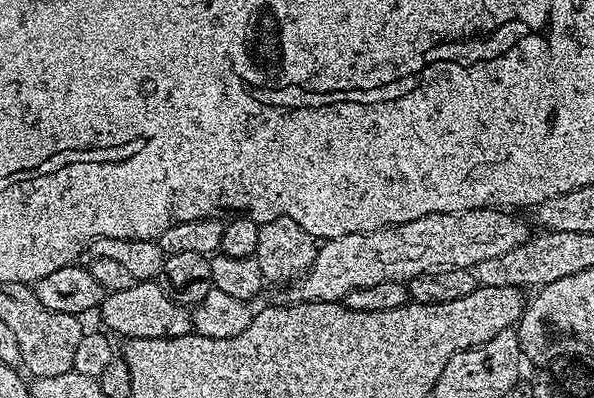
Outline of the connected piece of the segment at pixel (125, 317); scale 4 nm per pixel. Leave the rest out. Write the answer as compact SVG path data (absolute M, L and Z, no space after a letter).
M137 281L129 289L104 294L103 303L97 308L97 315L103 318L102 326L112 336L123 335L124 340L176 339L192 334L193 331L191 311L182 303L171 299L164 288L155 281Z

